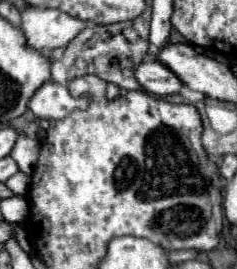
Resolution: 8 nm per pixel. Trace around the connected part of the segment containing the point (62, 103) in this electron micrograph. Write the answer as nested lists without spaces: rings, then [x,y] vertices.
[[[47,80],[29,100],[29,110],[37,118],[47,118],[47,120],[59,120],[71,114],[73,110],[87,109],[89,97],[74,98],[69,94],[67,86],[57,84],[53,80]]]

